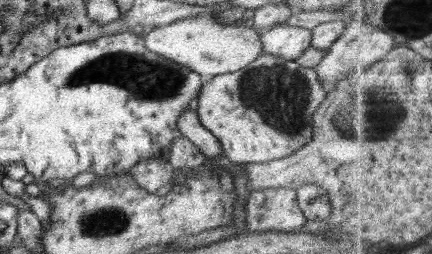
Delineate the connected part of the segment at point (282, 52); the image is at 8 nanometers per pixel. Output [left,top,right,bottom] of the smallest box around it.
[261,26,312,61]

